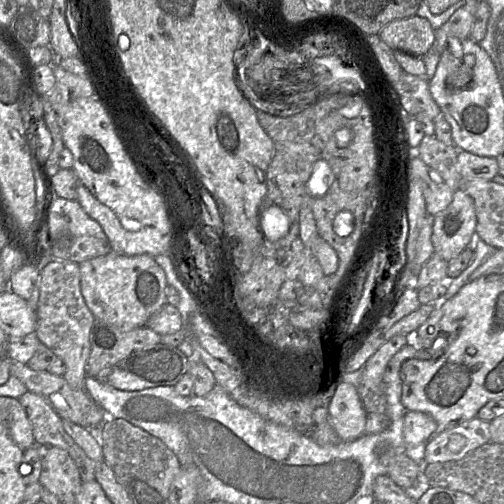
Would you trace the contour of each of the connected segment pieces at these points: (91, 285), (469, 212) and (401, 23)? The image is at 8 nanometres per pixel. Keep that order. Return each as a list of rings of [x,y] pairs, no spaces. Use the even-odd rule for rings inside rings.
[[[111,251],[107,255],[79,263],[79,266],[81,292],[88,308],[95,318],[121,330],[132,330],[145,326],[149,318],[167,303],[165,289],[168,283],[166,274],[156,263],[155,256],[148,254],[129,256]]]
[[[457,189],[451,203],[434,216],[431,236],[434,253],[447,262],[457,257],[469,245],[476,225],[473,199]]]
[[[417,15],[393,20],[378,35],[392,50],[410,50],[420,56],[425,55],[435,41],[435,30],[430,22]]]

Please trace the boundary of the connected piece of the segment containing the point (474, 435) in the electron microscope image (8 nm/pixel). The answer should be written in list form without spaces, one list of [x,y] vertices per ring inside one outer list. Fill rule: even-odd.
[[[475,417],[438,433],[427,443],[426,463],[459,460],[468,452],[491,442],[490,424],[489,421]]]

